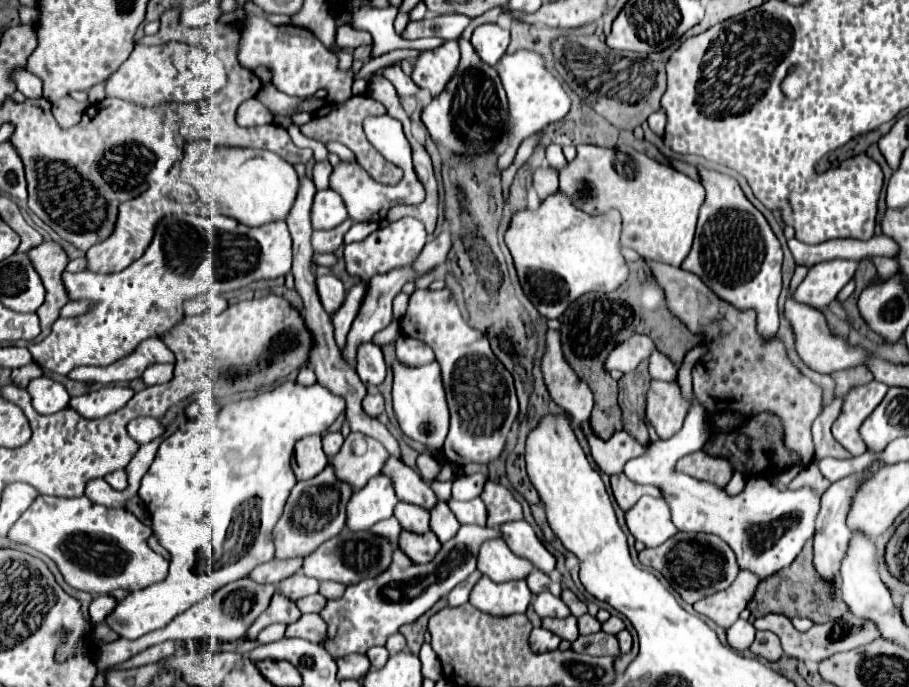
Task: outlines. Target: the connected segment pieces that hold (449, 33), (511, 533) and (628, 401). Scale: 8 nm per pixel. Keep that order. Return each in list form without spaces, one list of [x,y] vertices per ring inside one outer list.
[[[442,14],[442,16],[428,16],[418,22],[408,22],[408,26],[402,32],[402,38],[414,40],[414,38],[426,38],[436,36],[442,40],[458,40],[464,32],[464,28],[470,24],[468,16],[462,14]]]
[[[526,520],[504,524],[502,538],[516,556],[530,560],[534,568],[548,574],[556,568],[556,558],[544,548],[544,544],[538,540],[538,536],[534,534],[532,526]]]
[[[640,362],[640,366],[634,372],[624,374],[618,384],[620,384],[620,408],[624,414],[630,414],[630,434],[638,440],[648,440],[646,434],[646,426],[640,420],[646,408],[646,392],[648,392],[648,382],[650,382],[650,374],[648,374],[648,362]]]

